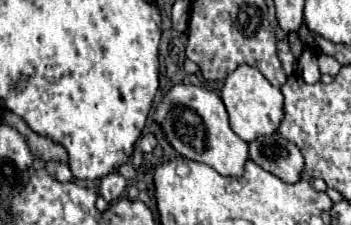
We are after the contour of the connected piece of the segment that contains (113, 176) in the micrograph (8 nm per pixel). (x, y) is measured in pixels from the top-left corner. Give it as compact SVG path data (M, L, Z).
M110 173L100 179L100 195L108 203L116 201L124 193L124 189L126 189L126 179L120 173Z

